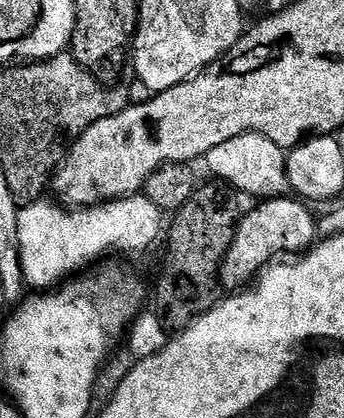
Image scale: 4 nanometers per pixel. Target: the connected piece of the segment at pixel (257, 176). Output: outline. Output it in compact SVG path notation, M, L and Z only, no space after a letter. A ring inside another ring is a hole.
M259 133L233 137L213 148L205 159L213 175L234 191L241 191L257 200L284 197L290 193L286 151Z

